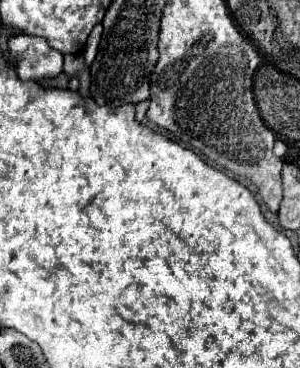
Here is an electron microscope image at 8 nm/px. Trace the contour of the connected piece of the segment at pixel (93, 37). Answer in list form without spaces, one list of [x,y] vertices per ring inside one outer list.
[[[98,23],[93,28],[91,34],[88,37],[84,53],[85,63],[88,67],[91,66],[91,63],[93,63],[96,57],[102,34],[103,34],[103,25],[102,23]]]

